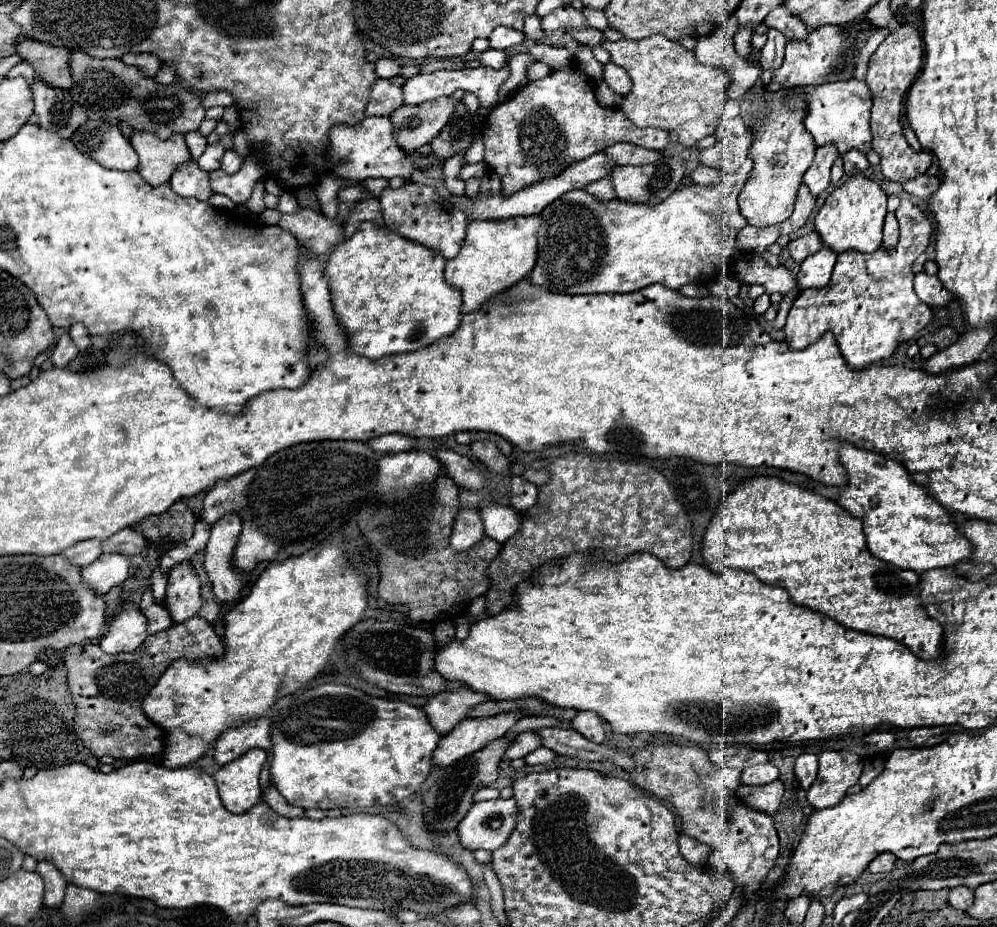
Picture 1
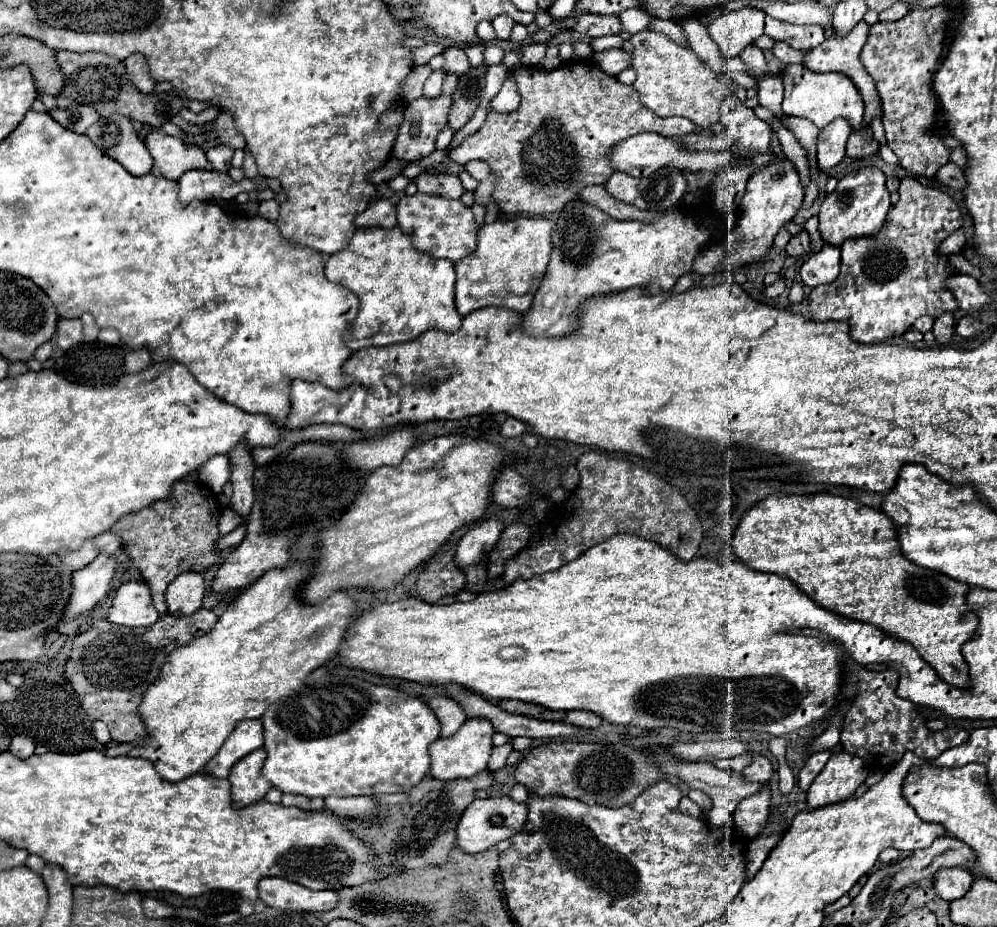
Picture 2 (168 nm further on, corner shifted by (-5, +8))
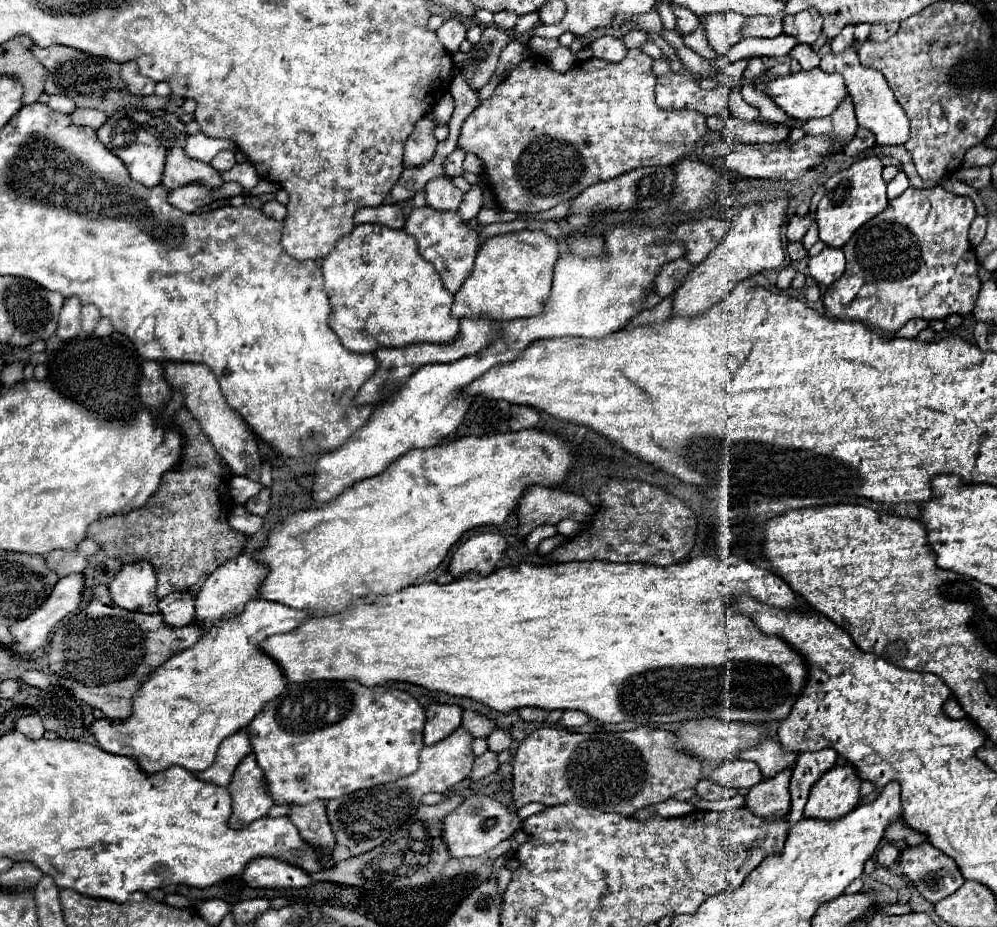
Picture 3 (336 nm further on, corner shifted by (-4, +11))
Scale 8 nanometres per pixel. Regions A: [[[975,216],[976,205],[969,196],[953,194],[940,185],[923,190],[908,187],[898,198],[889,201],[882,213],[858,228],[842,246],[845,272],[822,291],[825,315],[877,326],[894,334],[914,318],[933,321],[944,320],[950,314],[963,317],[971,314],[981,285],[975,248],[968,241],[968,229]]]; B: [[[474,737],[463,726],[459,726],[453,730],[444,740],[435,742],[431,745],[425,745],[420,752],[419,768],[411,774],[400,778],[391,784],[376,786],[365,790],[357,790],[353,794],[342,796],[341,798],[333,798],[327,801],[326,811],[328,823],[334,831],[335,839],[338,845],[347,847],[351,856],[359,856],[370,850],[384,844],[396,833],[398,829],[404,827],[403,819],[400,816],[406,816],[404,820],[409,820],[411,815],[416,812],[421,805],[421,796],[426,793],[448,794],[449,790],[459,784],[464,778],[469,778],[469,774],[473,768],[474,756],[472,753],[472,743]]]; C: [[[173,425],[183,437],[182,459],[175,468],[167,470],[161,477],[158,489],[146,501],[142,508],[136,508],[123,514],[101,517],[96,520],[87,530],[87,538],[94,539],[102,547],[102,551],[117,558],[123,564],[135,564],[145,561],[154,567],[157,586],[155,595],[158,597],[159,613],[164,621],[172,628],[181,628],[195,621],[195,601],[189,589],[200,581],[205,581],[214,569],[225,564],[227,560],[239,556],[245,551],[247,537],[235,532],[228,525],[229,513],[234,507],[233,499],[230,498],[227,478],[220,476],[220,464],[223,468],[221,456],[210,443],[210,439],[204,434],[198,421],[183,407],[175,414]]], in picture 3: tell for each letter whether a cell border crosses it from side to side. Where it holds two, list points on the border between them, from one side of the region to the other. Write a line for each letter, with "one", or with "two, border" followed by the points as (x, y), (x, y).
A: one
B: one
C: two, border (188, 590), (172, 591), (159, 599)

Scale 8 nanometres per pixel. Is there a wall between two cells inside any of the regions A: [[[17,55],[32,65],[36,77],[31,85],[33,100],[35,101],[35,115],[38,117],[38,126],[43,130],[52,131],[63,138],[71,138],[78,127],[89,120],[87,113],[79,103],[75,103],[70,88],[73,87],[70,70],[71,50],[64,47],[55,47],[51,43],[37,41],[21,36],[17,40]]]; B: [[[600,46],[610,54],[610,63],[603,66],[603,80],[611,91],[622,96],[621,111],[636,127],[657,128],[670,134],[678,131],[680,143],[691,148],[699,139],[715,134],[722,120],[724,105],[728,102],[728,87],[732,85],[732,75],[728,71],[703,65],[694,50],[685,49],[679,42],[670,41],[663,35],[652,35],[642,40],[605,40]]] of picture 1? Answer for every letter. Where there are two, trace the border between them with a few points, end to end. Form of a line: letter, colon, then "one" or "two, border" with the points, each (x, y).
A: two, border (36, 77), (41, 78), (52, 86), (68, 90)
B: two, border (610, 62), (621, 66), (631, 80), (632, 86), (625, 98)

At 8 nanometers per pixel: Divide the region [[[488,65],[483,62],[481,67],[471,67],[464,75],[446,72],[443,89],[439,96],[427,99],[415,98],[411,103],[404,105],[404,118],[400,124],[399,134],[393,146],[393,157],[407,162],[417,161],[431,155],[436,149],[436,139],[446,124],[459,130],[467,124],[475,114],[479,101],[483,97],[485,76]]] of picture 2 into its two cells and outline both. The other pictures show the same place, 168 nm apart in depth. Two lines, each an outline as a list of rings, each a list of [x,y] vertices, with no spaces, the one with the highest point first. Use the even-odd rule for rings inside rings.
[[[483,62],[481,67],[471,67],[467,73],[460,75],[457,86],[452,93],[451,107],[448,114],[448,125],[459,130],[467,124],[475,114],[479,101],[483,97],[485,76],[488,65]]]
[[[446,72],[443,89],[439,96],[427,99],[415,98],[411,103],[404,105],[404,118],[400,124],[399,134],[393,146],[393,157],[407,162],[417,161],[431,155],[436,149],[436,139],[443,127],[448,124],[449,108],[452,102],[452,93],[457,86],[460,75]]]

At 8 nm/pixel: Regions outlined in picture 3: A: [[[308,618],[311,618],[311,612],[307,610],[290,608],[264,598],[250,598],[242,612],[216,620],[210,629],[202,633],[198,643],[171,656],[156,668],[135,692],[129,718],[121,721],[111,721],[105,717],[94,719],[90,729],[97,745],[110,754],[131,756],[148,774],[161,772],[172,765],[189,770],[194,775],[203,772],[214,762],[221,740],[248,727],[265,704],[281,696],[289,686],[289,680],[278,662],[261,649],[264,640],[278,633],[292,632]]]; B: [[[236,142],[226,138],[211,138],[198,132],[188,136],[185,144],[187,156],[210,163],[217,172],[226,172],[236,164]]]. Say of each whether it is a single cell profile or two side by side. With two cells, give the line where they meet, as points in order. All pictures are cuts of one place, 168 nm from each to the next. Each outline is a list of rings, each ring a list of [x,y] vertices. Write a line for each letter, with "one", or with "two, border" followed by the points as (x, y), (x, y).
A: one
B: two, border (234, 151), (230, 149), (218, 151), (209, 162)

